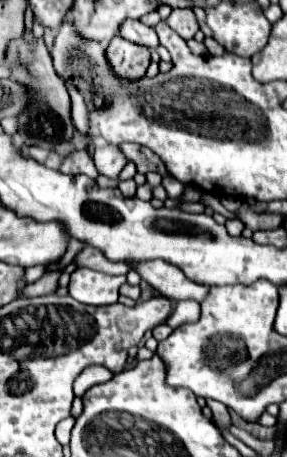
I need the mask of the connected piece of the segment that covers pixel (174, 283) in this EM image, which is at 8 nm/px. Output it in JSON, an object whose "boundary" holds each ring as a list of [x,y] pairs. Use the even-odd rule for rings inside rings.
{"boundary":[[[137,261],[127,263],[129,269],[137,271],[143,281],[147,281],[151,287],[155,287],[163,297],[169,297],[173,301],[181,299],[195,299],[203,301],[207,287],[199,285],[191,279],[187,279],[181,269],[173,269],[173,265],[165,261]]]}

